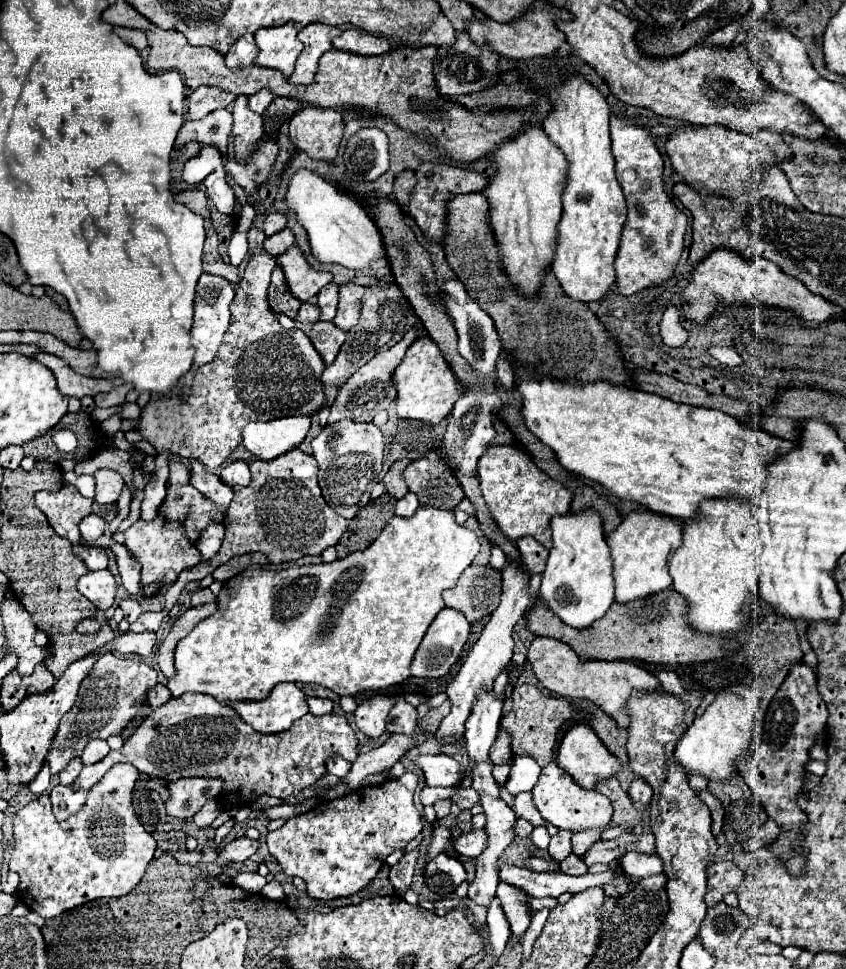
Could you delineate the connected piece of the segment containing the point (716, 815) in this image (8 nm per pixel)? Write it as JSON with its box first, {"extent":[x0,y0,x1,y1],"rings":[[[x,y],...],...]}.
{"extent":[699,788,725,836],"rings":[[[707,788],[701,790],[699,794],[703,798],[703,802],[709,806],[711,810],[711,816],[713,816],[713,834],[717,836],[721,832],[721,826],[723,826],[723,816],[725,816],[725,810],[723,810],[723,804],[719,798],[715,798]]]}

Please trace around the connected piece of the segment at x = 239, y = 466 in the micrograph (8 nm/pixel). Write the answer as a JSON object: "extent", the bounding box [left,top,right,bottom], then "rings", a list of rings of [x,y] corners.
{"extent":[219,460,251,486],"rings":[[[235,460],[235,462],[231,462],[223,468],[219,478],[227,486],[249,486],[251,472],[249,472],[249,466],[243,460]]]}

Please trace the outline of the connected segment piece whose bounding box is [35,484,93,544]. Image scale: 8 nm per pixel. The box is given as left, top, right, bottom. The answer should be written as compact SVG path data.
M67 484L67 486L63 486L59 492L37 492L37 494L35 494L35 504L37 504L37 508L47 516L49 524L53 526L53 530L55 530L61 538L67 538L71 544L81 542L79 522L81 522L85 516L91 514L93 500L81 496L79 490L77 490L73 484Z

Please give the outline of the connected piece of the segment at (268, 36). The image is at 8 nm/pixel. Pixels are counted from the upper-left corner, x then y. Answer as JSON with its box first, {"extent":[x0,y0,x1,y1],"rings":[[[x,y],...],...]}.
{"extent":[255,24,303,78],"rings":[[[291,24],[279,28],[261,28],[255,32],[255,42],[259,48],[257,66],[281,70],[287,78],[293,74],[295,60],[303,50],[301,40],[297,38],[297,30]]]}

